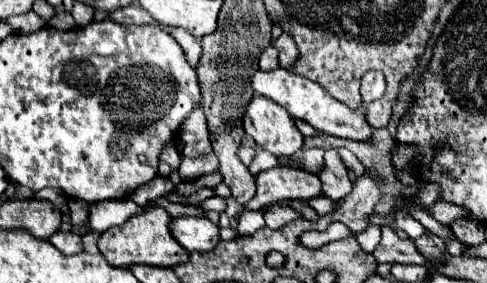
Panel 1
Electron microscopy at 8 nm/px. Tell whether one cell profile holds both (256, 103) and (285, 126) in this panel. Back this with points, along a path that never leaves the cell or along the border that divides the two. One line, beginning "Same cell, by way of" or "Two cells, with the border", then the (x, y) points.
Same cell, by way of (265, 122)

